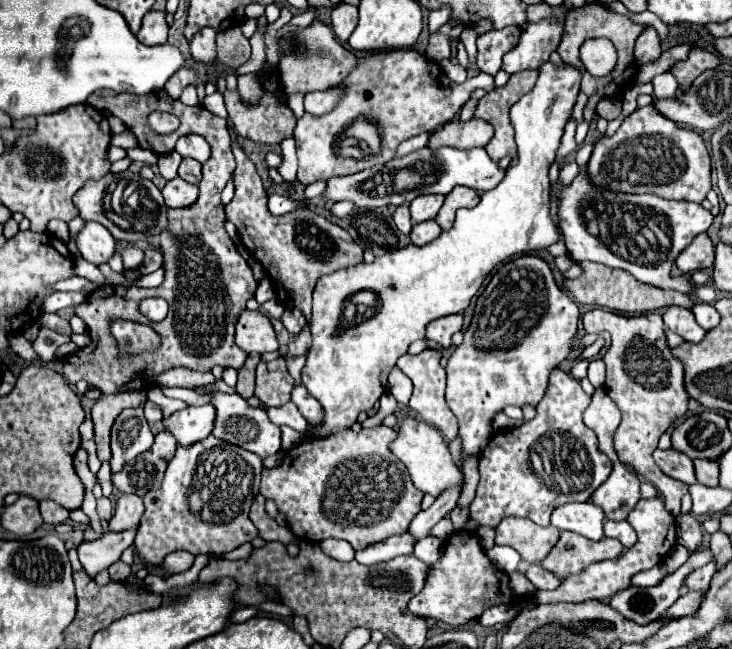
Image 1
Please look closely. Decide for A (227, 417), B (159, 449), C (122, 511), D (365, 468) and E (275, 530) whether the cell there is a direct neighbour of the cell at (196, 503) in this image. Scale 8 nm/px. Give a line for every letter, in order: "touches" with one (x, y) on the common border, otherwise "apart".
A: touches (237, 445)
B: touches (164, 473)
C: touches (142, 514)
D: touches (260, 480)
E: touches (249, 515)

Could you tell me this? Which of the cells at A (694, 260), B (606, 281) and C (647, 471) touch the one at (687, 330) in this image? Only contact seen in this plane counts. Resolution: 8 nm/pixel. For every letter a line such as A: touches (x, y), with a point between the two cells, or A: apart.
A: apart
B: touches (677, 305)
C: touches (662, 320)

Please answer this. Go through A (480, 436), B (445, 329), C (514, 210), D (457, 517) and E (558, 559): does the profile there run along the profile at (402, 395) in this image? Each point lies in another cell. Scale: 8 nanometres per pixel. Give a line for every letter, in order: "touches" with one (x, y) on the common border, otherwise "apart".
A: apart
B: apart
C: touches (388, 378)
D: apart
E: apart

